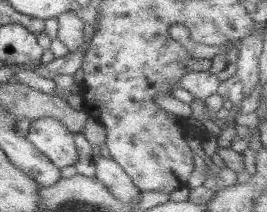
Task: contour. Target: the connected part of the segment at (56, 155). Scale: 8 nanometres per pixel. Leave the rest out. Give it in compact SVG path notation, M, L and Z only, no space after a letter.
M46 117L33 120L26 138L59 169L77 162L73 134L58 119Z

